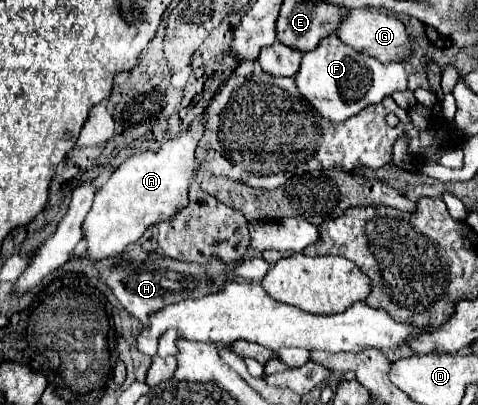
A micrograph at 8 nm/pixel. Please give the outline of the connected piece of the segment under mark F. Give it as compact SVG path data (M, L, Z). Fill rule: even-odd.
M338 34L324 36L320 44L304 52L302 66L296 74L296 86L300 94L318 110L318 114L330 122L344 122L370 104L378 104L384 96L396 90L408 88L408 72L404 64L382 64L348 44L338 40Z

